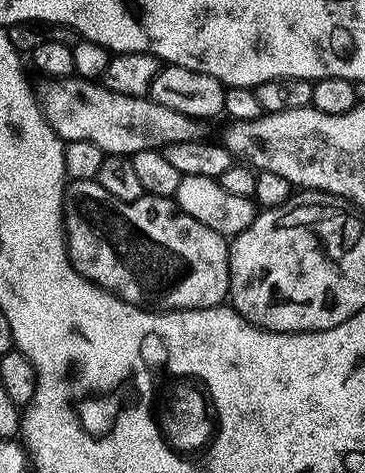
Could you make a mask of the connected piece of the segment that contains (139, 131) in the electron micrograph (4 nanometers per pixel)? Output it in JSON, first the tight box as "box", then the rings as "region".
{"box":[38,77,201,157],"region":[[[79,77],[48,79],[45,84],[38,91],[40,109],[46,122],[65,141],[94,141],[109,155],[131,157],[142,149],[162,149],[170,143],[201,138],[201,126],[189,115],[166,109],[150,97],[114,93],[99,82]]]}

